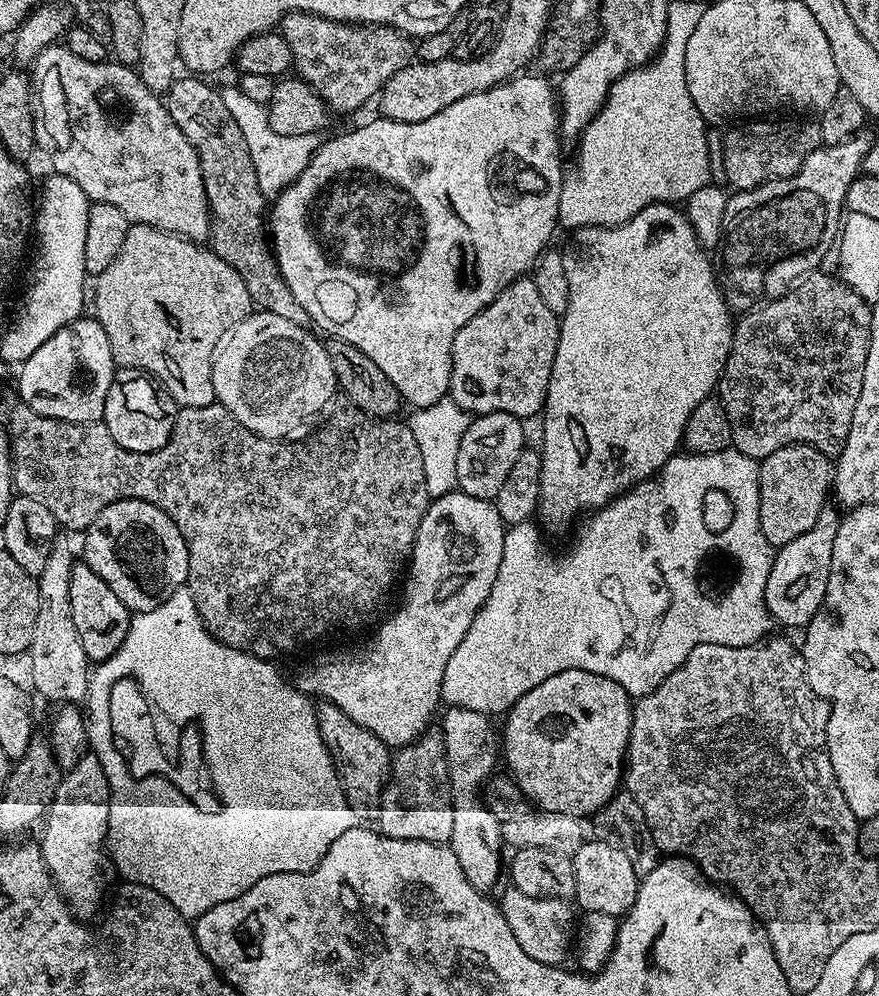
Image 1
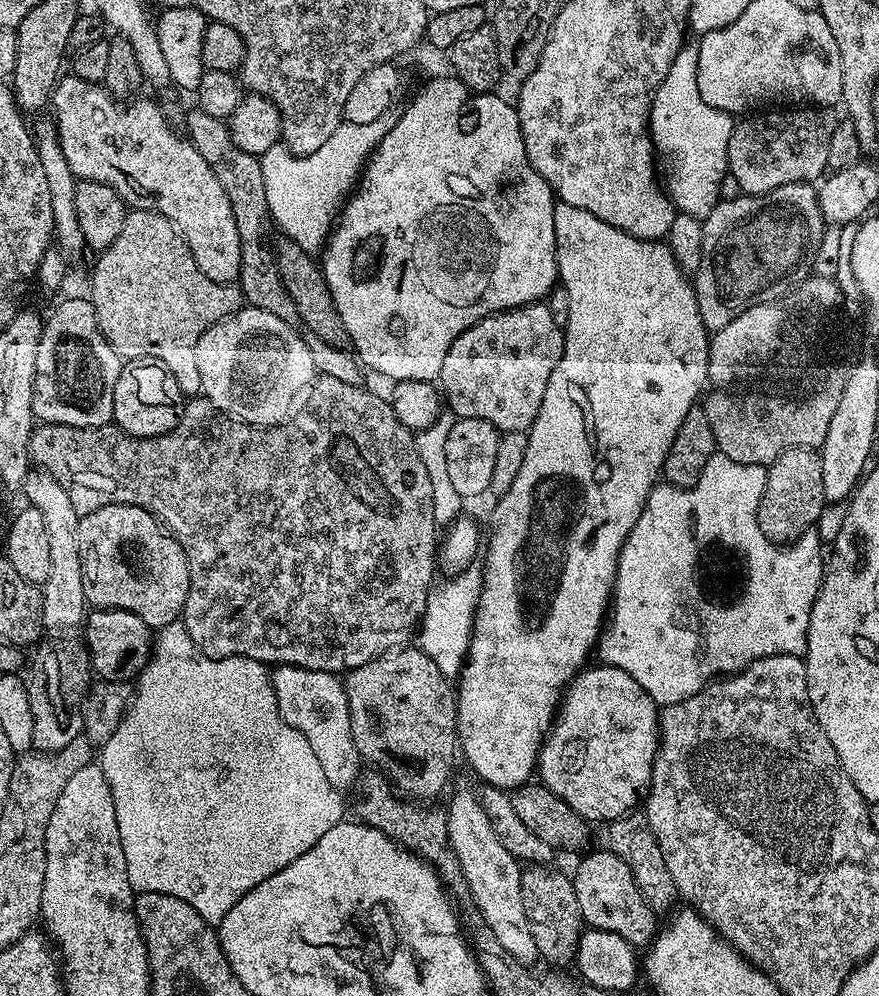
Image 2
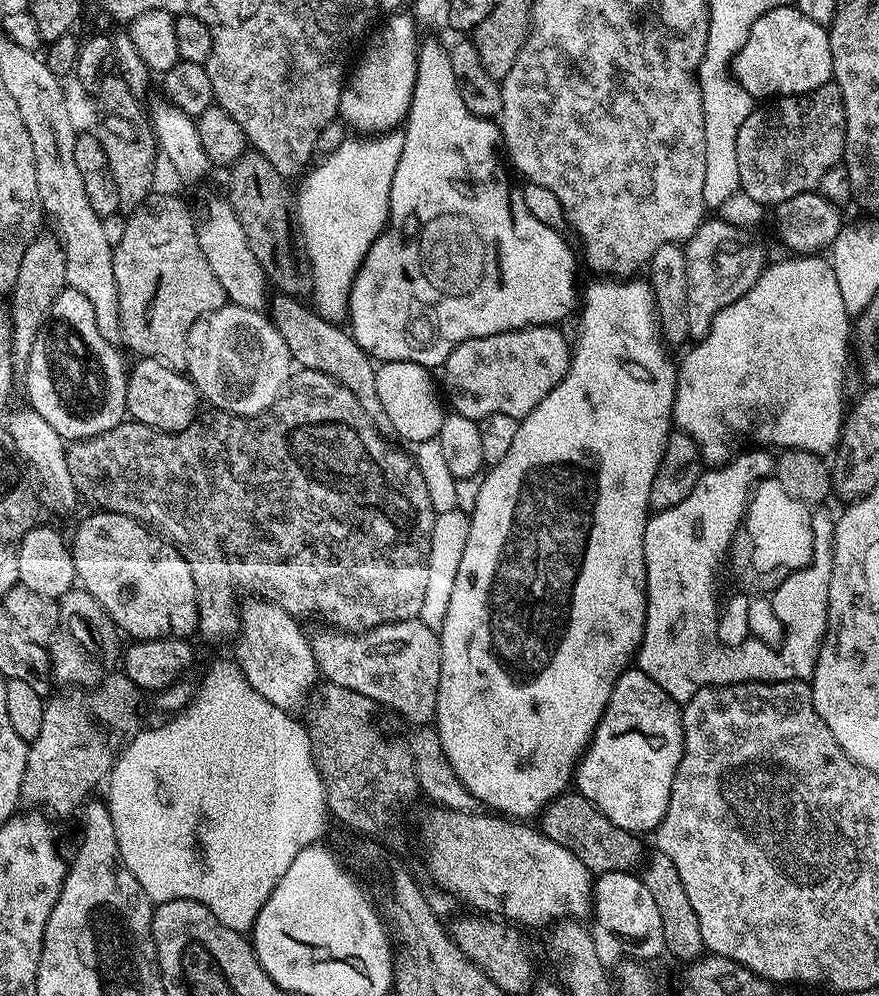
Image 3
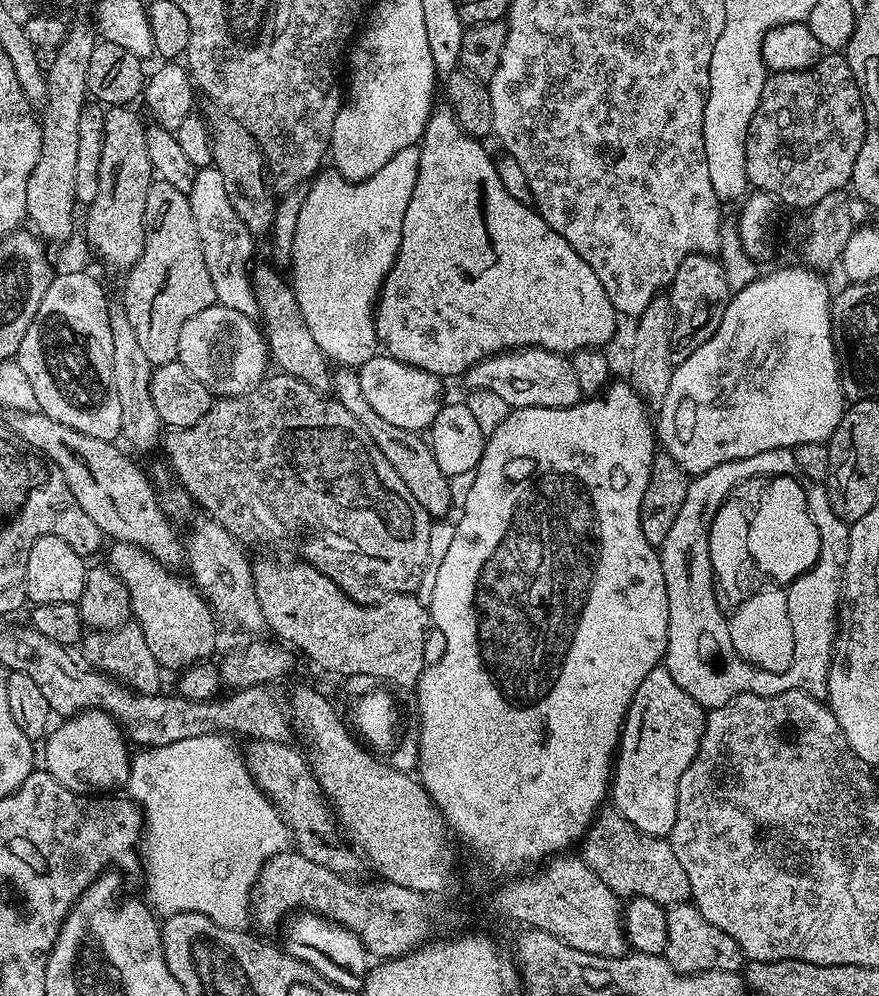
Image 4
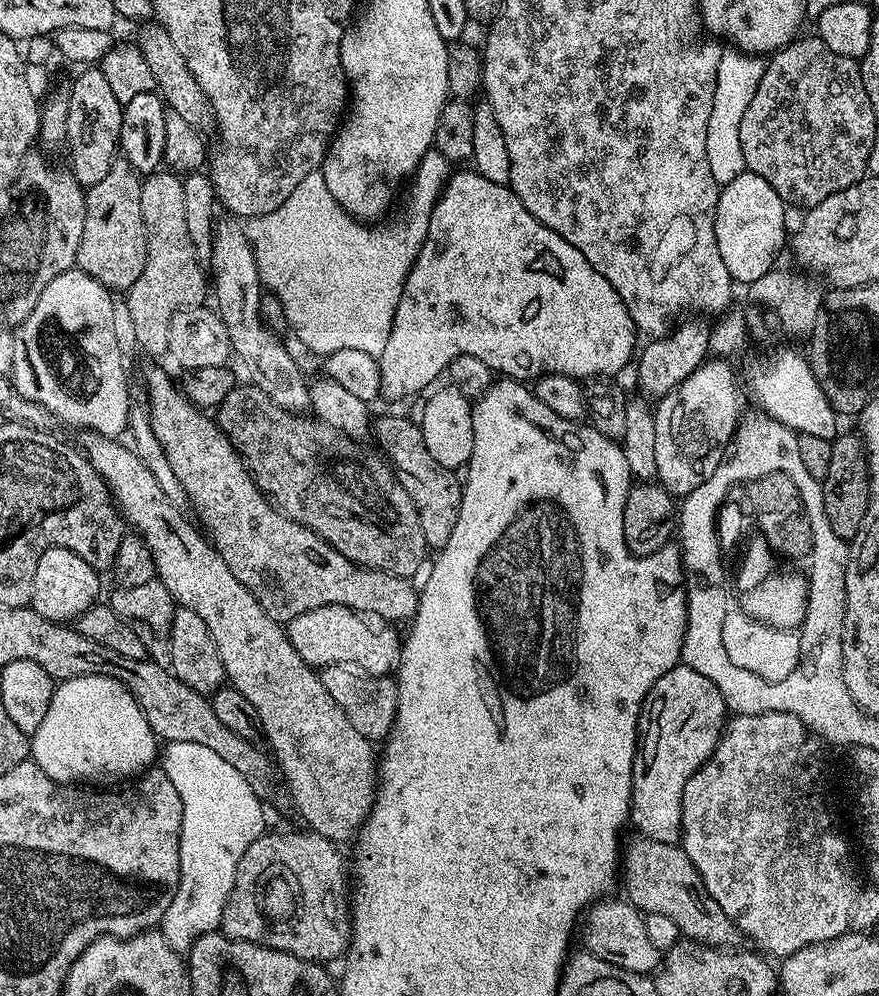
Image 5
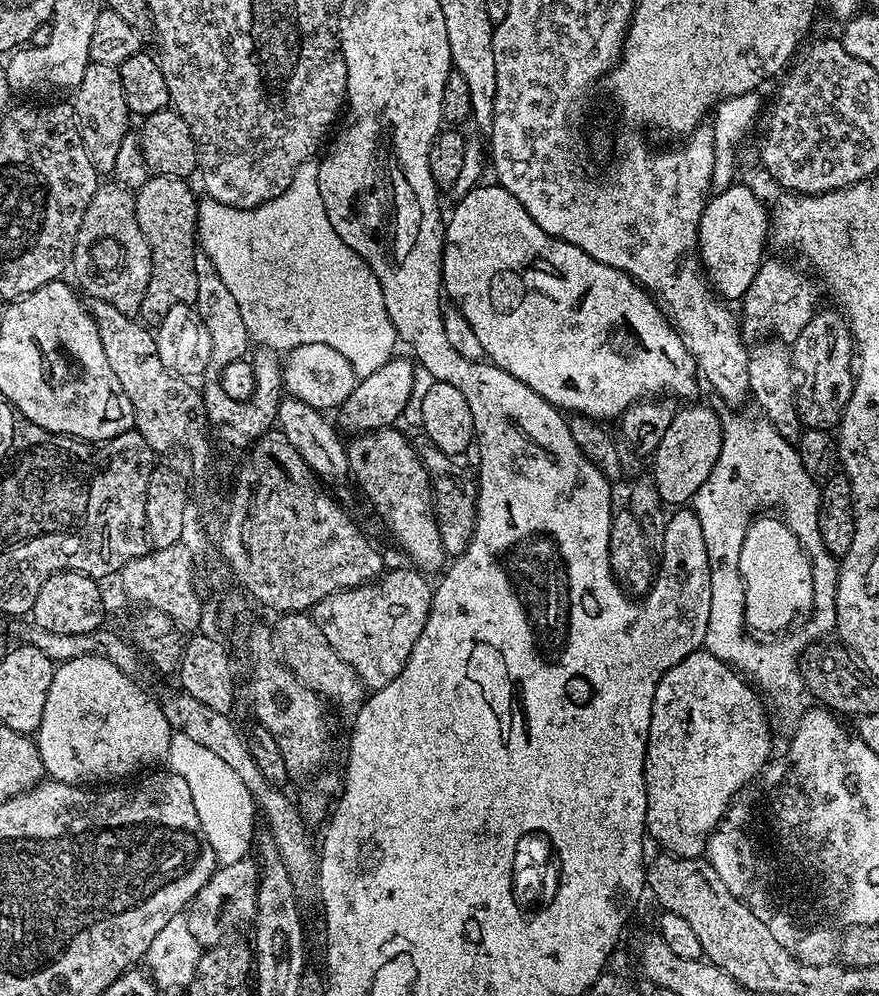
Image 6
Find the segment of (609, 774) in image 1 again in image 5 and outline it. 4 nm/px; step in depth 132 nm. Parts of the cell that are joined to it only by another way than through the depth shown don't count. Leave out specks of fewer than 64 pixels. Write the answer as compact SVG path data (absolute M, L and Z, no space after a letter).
M683 662L671 668L666 674L662 674L662 678L658 678L658 682L654 682L654 686L650 690L650 694L644 700L644 709L640 712L640 727L638 729L638 751L636 761L632 767L632 810L630 813L631 827L636 827L635 831L646 838L654 838L654 842L666 842L667 844L675 844L681 839L680 819L682 818L682 794L686 790L686 782L692 775L703 766L712 756L712 751L718 746L720 735L724 733L724 725L726 723L726 709L724 707L724 699L718 690L718 686L714 686L714 682L710 682L710 678L705 678L703 674L698 674L698 670L687 668Z

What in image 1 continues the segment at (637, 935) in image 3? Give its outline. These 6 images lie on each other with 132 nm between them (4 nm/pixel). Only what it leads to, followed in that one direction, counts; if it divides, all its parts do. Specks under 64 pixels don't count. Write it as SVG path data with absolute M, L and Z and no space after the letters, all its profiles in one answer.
M595 838L585 839L584 845L572 855L574 866L575 903L581 904L584 912L598 911L623 918L634 906L636 895L640 889L641 877L634 874L634 866L630 866L630 858L622 854L618 846L610 846Z

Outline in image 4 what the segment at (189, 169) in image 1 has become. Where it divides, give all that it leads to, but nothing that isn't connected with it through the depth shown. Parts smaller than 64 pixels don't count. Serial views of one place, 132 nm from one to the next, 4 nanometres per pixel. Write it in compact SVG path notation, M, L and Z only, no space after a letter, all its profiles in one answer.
M270 263L258 264L251 269L252 286L254 298L257 299L258 320L275 367L277 364L280 367L277 369L283 375L298 378L311 388L327 393L330 388L330 361L318 342L314 342L314 334L310 334L306 318L302 318L302 310L298 306L298 298L291 283L281 273L276 272Z

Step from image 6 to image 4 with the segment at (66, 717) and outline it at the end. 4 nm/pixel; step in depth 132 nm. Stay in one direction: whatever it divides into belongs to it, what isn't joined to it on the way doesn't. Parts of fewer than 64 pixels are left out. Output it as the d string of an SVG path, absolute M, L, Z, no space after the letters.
M85 710L67 717L61 724L64 724L61 728L53 727L43 741L43 767L62 782L62 786L85 794L108 794L127 781L129 745L119 724L111 716L99 710Z

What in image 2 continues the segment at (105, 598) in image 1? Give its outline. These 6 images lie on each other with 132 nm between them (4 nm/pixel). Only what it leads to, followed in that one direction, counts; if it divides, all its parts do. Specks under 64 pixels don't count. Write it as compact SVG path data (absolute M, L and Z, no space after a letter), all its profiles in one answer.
M97 608L87 613L83 632L82 640L92 661L92 671L101 681L131 681L139 677L152 659L154 632L138 614L117 608Z

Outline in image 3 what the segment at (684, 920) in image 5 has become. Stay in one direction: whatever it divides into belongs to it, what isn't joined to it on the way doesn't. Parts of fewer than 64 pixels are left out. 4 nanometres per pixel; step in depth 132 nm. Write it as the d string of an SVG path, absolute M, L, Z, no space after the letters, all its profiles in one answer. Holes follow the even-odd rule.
M569 790L556 800L545 803L538 817L538 827L558 846L566 846L593 874L602 872L632 872L639 869L646 848L640 845L641 837L635 832L614 826L602 810L598 810L586 797L575 790ZM641 855L641 856L640 856Z

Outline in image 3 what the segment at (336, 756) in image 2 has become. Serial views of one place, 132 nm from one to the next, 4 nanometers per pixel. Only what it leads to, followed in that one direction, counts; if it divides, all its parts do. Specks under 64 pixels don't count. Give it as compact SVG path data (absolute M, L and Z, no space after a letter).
M248 598L239 609L238 635L234 640L234 660L240 665L240 673L248 679L250 686L254 686L254 690L258 690L258 694L262 694L262 698L266 698L266 702L289 714L299 713L299 708L309 703L318 684L312 642L307 635L304 637L300 624L301 621L282 610L282 606L271 604L269 600Z

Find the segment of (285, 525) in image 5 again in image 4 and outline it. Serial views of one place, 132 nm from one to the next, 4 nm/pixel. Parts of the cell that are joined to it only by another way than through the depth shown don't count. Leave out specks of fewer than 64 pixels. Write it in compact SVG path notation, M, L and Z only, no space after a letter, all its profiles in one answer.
M256 560L252 566L252 577L254 578L254 594L258 606L264 615L265 625L270 629L273 628L278 635L281 636L285 645L291 646L297 653L305 652L314 663L320 668L325 668L328 672L337 672L340 676L373 676L373 681L387 682L389 685L397 686L401 684L402 687L411 689L419 680L426 667L426 659L424 660L424 647L428 644L428 628L430 632L430 612L427 607L424 608L415 599L412 594L405 594L402 596L390 596L386 602L379 604L358 604L351 600L347 594L339 588L330 578L326 578L326 574L322 574L314 567L313 564L306 564L303 562L295 562L296 564L267 564L264 560Z

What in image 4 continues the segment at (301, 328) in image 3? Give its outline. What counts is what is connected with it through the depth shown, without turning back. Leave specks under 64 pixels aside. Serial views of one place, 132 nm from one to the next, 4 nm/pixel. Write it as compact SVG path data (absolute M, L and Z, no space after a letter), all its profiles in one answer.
M340 366L331 373L330 392L337 402L346 406L346 410L350 410L350 414L354 414L354 418L358 418L362 430L370 434L370 442L374 442L374 446L382 450L386 462L390 462L390 466L398 470L398 478L406 482L406 490L410 490L410 494L418 498L418 506L422 506L422 510L426 510L433 518L446 515L452 508L452 488L448 485L451 483L449 477L444 476L442 470L438 470L438 462L434 460L431 443L419 431L412 432L410 429L402 429L391 422L386 422L386 419L366 402L359 388L357 373L351 367Z

